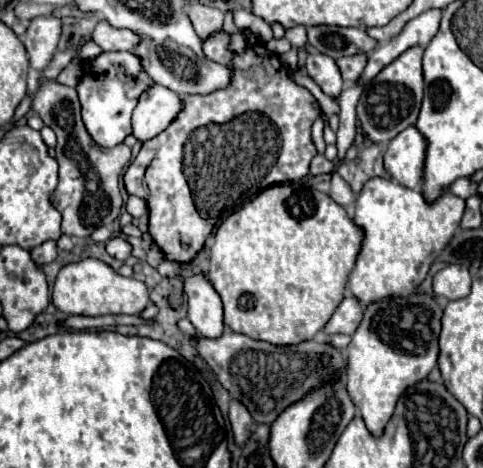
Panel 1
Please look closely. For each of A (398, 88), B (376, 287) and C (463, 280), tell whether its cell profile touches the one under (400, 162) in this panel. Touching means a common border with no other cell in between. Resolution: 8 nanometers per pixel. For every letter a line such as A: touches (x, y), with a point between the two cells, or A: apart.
A: touches (400, 132)
B: touches (401, 183)
C: apart

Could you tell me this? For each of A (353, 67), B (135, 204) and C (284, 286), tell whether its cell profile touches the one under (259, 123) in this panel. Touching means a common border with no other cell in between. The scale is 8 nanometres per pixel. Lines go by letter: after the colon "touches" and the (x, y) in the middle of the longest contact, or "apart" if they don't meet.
A: apart
B: touches (144, 199)
C: touches (259, 193)

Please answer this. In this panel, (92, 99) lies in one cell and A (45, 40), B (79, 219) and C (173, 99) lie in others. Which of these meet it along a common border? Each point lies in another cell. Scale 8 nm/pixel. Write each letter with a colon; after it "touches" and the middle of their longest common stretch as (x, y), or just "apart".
A: apart
B: touches (86, 126)
C: touches (136, 105)

